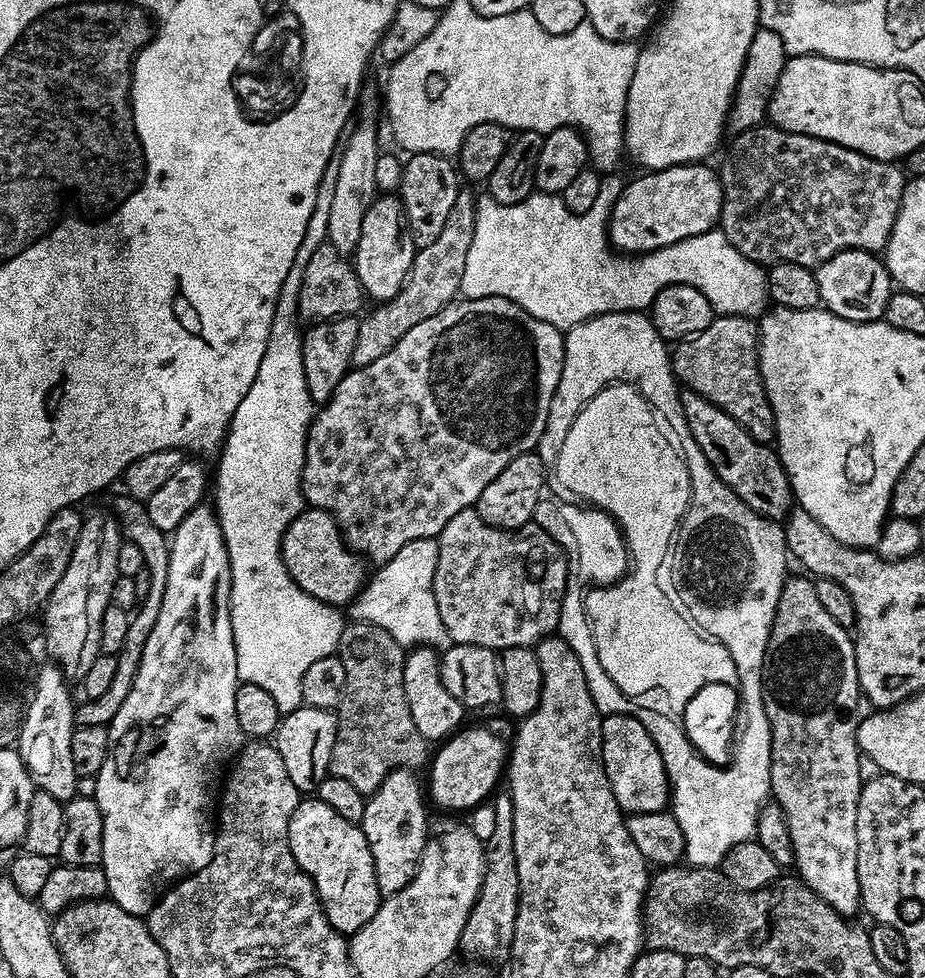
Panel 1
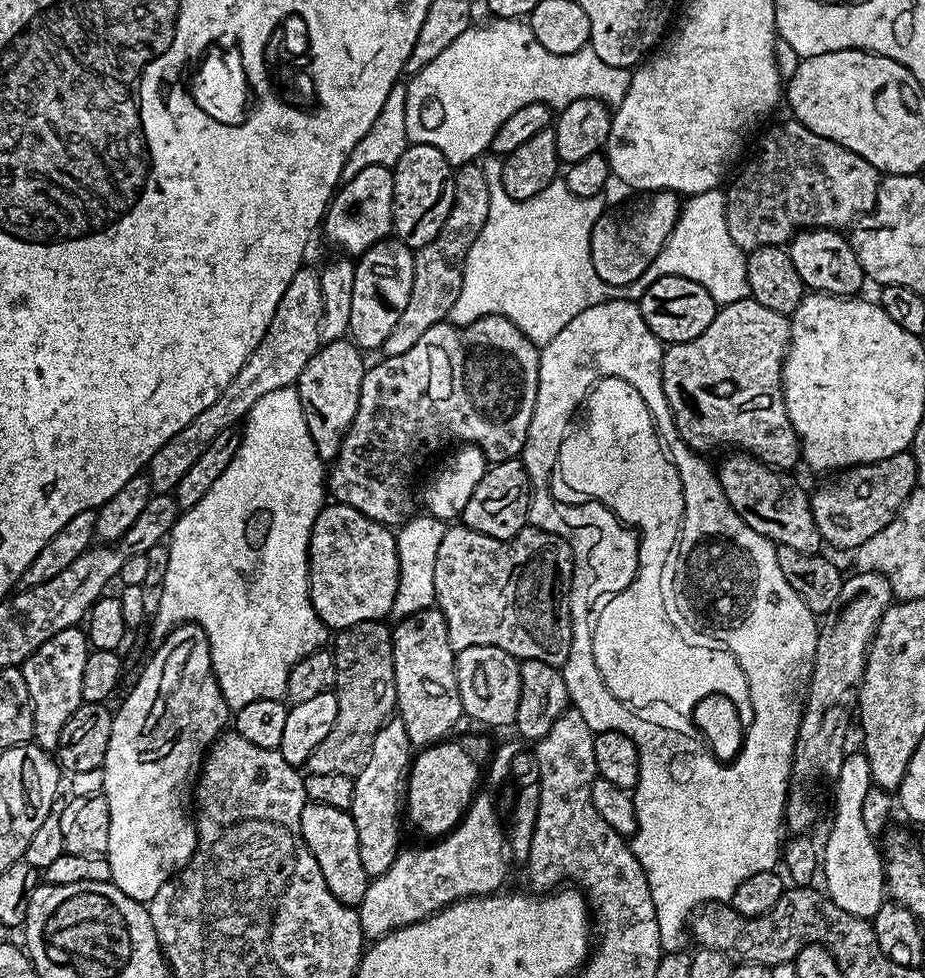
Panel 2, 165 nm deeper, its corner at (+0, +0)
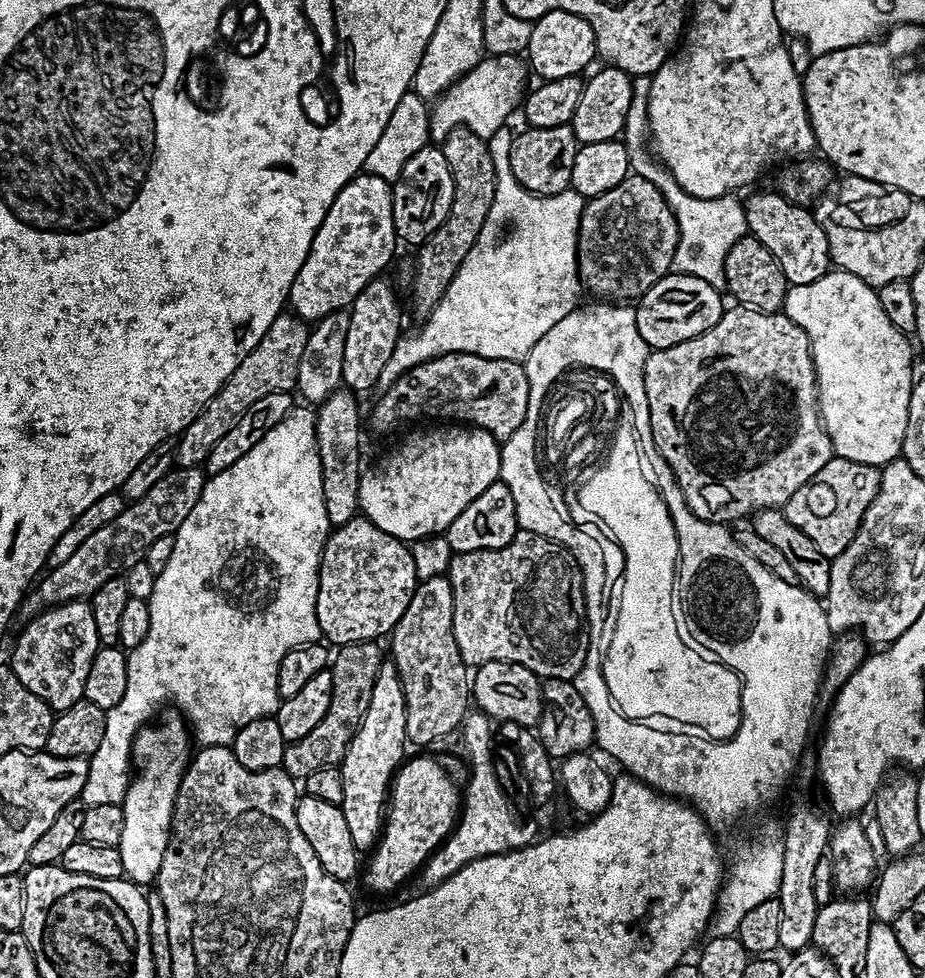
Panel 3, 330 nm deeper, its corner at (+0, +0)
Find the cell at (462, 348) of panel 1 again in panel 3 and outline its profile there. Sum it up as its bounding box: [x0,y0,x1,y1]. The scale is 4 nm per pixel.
[372,352,530,441]

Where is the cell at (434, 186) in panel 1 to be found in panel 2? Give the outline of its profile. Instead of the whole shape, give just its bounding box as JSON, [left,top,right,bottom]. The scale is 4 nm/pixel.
[392,143,454,250]

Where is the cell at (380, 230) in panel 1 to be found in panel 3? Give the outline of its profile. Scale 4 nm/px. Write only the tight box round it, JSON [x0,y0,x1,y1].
[342,278,402,394]

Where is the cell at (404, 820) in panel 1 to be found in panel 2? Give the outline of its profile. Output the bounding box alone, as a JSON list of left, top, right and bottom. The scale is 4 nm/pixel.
[351,718,414,878]

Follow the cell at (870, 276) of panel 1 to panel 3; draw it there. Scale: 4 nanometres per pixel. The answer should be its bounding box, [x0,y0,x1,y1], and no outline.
[742,190,833,285]

